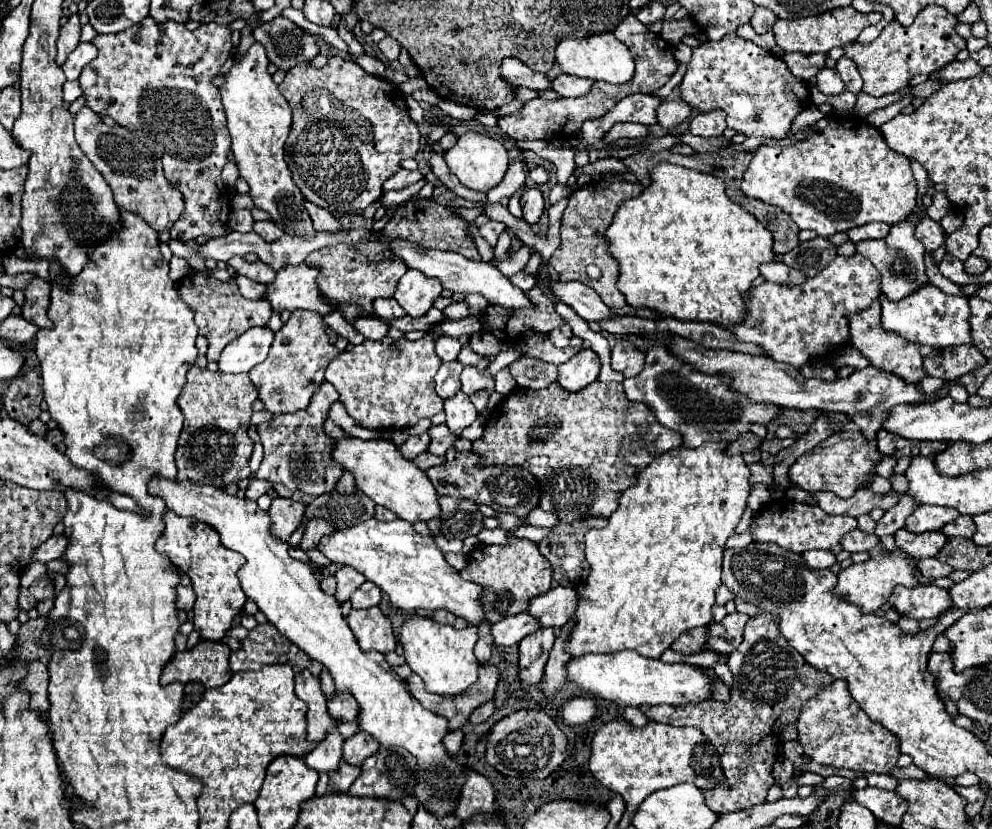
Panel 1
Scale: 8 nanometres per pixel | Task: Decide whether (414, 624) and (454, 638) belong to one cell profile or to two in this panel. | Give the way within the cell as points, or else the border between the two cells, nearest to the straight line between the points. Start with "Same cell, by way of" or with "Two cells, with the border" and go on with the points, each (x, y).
Same cell, by way of (442, 636), (448, 632)

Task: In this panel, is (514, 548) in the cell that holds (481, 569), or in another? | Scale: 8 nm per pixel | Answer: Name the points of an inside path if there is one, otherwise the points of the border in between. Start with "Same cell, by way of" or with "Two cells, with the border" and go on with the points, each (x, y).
Same cell, by way of (498, 565)

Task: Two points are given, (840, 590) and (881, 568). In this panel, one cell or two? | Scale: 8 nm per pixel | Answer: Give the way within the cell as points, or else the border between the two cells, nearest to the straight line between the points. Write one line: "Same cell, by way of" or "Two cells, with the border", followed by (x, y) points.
Same cell, by way of (849, 585)

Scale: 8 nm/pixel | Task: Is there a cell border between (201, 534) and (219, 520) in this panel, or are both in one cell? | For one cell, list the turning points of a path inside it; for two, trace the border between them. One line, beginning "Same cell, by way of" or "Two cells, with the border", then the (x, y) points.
Two cells, with the border (181, 516), (211, 525), (221, 538), (221, 543), (228, 549)

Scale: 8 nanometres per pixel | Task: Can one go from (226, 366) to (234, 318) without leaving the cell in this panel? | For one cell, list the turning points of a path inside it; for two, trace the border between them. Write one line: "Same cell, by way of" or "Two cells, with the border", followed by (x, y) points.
Two cells, with the border (217, 362), (221, 358), (223, 349), (233, 339), (242, 335), (251, 327), (267, 325)

